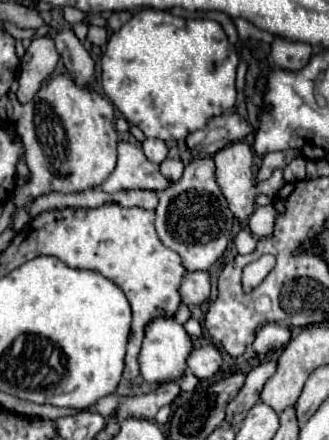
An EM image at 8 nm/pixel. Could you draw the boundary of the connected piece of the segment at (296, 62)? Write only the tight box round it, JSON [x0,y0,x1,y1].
[271,38,313,70]

